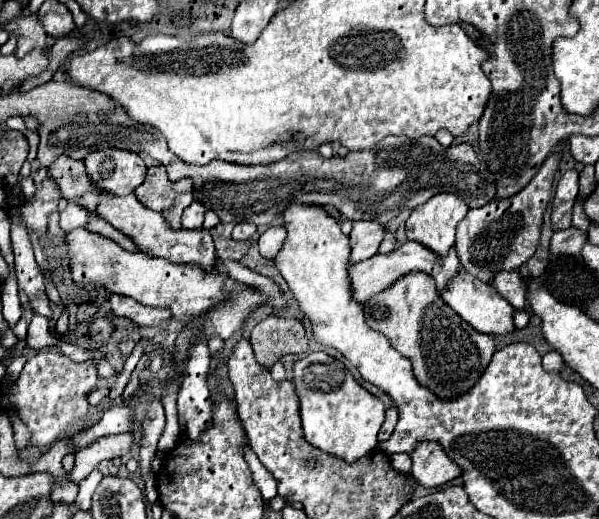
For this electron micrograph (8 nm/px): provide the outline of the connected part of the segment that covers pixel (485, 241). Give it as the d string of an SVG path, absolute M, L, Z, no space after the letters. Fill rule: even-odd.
M554 151L546 159L538 175L518 195L500 203L490 201L484 207L468 211L468 215L464 217L464 221L456 231L456 251L464 271L488 283L498 271L514 271L534 255L540 243L542 215L552 197L554 173L560 165L560 159L562 151Z

